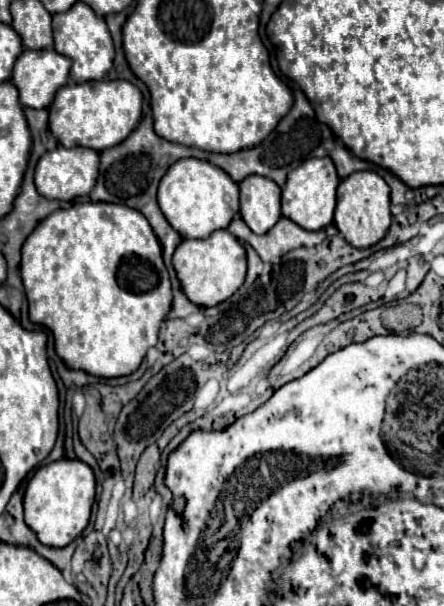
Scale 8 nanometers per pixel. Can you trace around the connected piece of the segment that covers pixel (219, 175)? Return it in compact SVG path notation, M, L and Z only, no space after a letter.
M179 159L159 183L159 207L165 219L185 239L205 239L217 229L225 229L239 213L239 185L219 167L201 159Z

